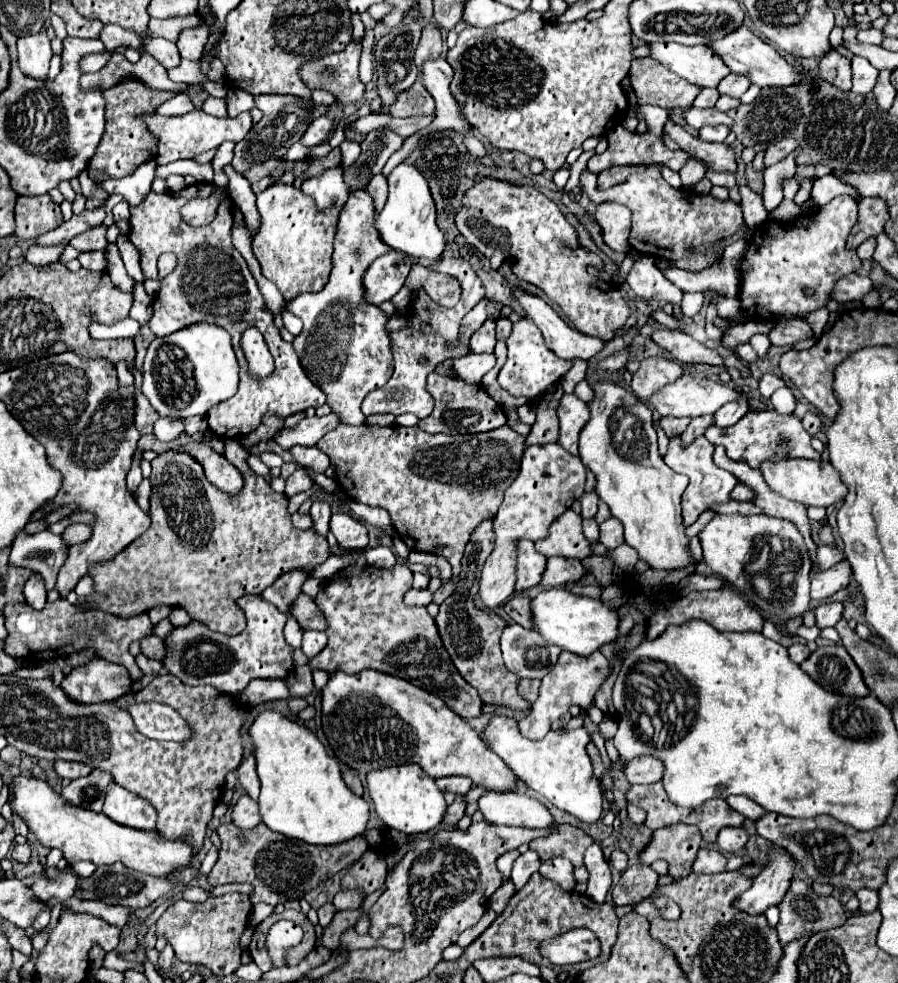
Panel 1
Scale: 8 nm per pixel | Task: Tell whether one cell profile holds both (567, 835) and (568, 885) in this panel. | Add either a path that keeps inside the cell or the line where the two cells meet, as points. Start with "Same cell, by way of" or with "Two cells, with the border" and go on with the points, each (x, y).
Two cells, with the border (541, 863), (550, 863), (553, 859), (558, 859), (559, 857), (568, 859), (574, 867), (573, 873), (577, 884)

